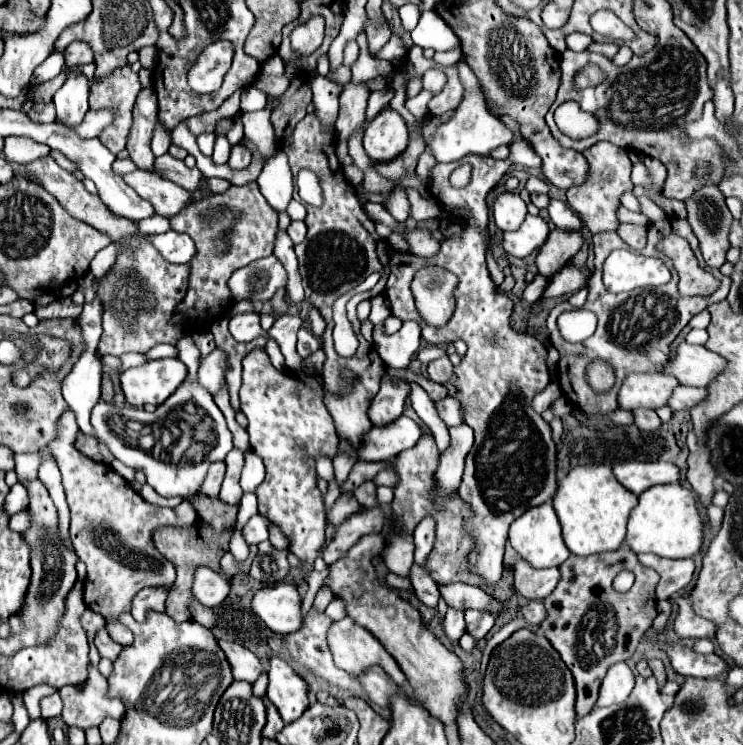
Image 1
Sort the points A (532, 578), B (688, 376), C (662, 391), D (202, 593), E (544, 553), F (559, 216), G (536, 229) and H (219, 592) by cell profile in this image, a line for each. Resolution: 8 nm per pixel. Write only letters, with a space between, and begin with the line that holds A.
A
B
C
D H
E
F
G

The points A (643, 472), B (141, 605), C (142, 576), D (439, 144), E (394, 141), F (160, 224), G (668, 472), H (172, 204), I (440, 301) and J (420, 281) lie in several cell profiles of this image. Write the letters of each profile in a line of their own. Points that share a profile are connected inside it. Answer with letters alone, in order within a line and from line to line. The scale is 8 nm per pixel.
A G
B
C
D
E
F
H
I J

